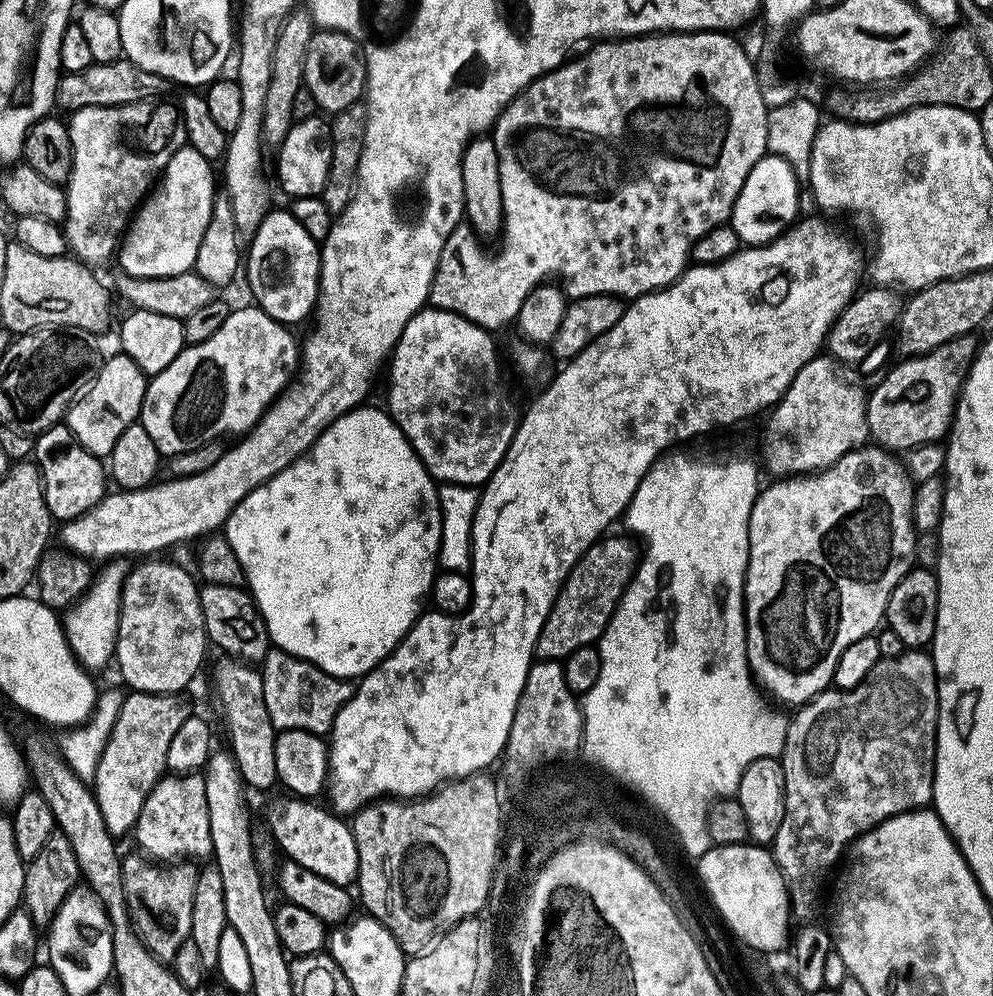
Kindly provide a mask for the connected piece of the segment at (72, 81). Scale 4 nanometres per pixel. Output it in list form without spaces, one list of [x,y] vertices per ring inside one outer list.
[[[126,58],[105,64],[93,62],[86,66],[86,70],[64,72],[61,75],[56,87],[56,108],[65,108],[65,113],[71,114],[86,106],[126,106],[159,97],[163,88],[166,88],[166,82],[161,76],[150,74],[150,70],[142,70],[142,66]]]

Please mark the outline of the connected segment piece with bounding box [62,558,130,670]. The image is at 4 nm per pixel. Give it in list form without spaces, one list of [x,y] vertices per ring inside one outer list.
[[[123,559],[109,560],[104,568],[95,573],[88,591],[63,613],[62,623],[68,645],[76,655],[77,662],[86,669],[104,668],[113,663],[116,655],[116,639],[118,638],[118,622],[120,621],[120,603],[122,590],[130,568]]]

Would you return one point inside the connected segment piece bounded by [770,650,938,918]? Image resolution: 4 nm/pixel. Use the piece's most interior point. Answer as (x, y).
(852, 758)

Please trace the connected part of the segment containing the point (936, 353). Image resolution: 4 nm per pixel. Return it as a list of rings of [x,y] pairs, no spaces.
[[[975,335],[959,336],[921,356],[901,359],[901,364],[894,365],[877,382],[876,389],[867,393],[868,434],[879,447],[900,454],[919,444],[935,444],[947,437],[960,388],[976,356],[976,339]]]

